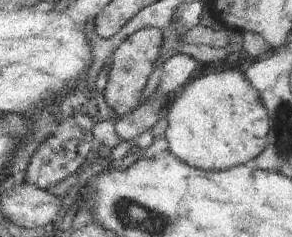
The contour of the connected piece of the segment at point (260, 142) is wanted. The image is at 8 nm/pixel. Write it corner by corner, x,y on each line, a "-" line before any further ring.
240,69
216,71
201,76
200,79
183,86
171,99
165,110
169,126
165,131
165,140
180,161
201,170
225,170
238,164
248,164
264,151
267,133
270,129
267,109
260,94
250,85

